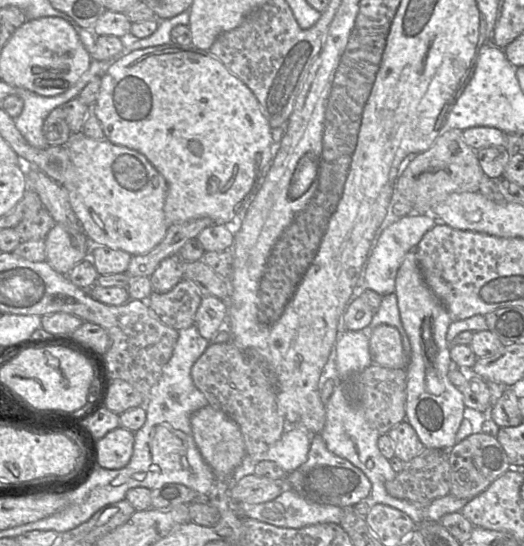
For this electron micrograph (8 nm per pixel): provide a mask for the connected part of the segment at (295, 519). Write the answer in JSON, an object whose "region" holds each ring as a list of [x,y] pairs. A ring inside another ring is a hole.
{"region":[[[288,486],[271,501],[233,504],[241,517],[282,528],[298,529],[322,523],[339,524],[343,516],[343,508],[308,502]]]}

